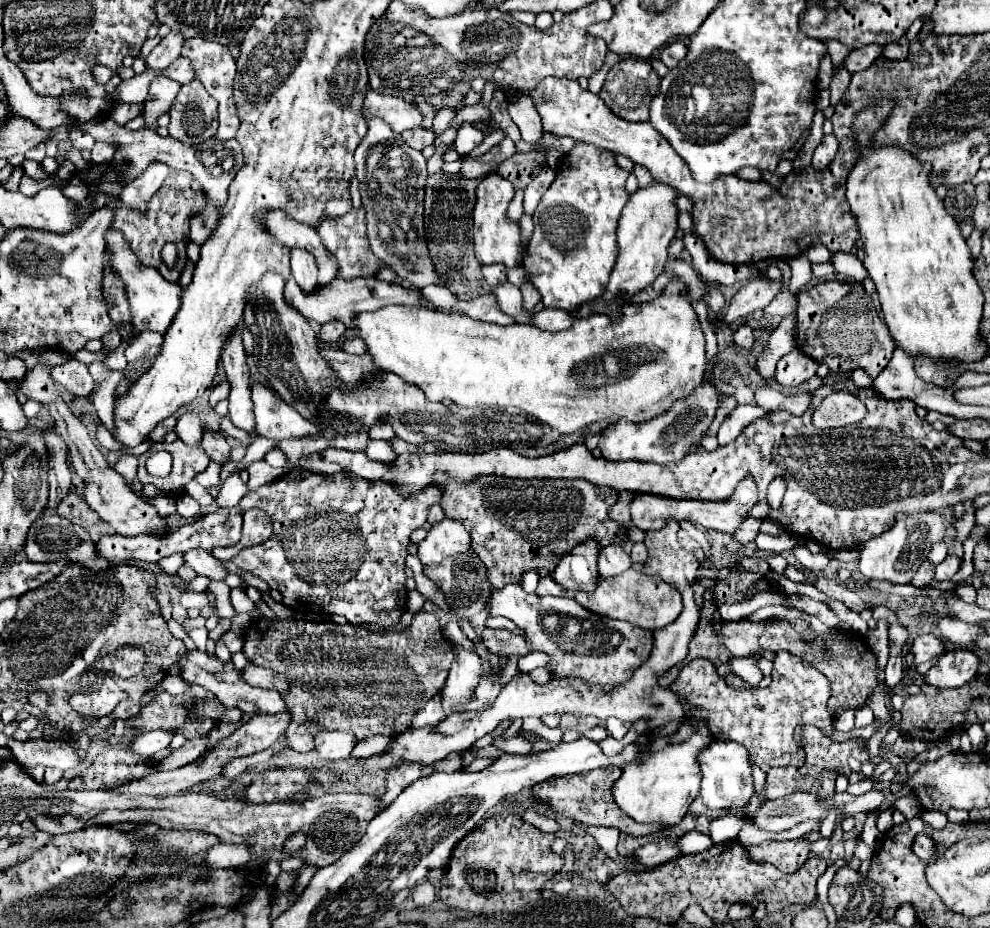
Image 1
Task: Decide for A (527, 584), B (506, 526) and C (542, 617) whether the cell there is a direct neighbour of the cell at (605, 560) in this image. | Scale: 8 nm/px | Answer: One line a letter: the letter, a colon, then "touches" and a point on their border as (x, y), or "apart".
A: apart
B: touches (611, 544)
C: apart

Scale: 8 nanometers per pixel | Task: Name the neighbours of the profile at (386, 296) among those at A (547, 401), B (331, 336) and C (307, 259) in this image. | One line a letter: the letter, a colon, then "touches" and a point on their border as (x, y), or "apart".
A: touches (393, 304)
B: touches (336, 319)
C: touches (301, 288)

